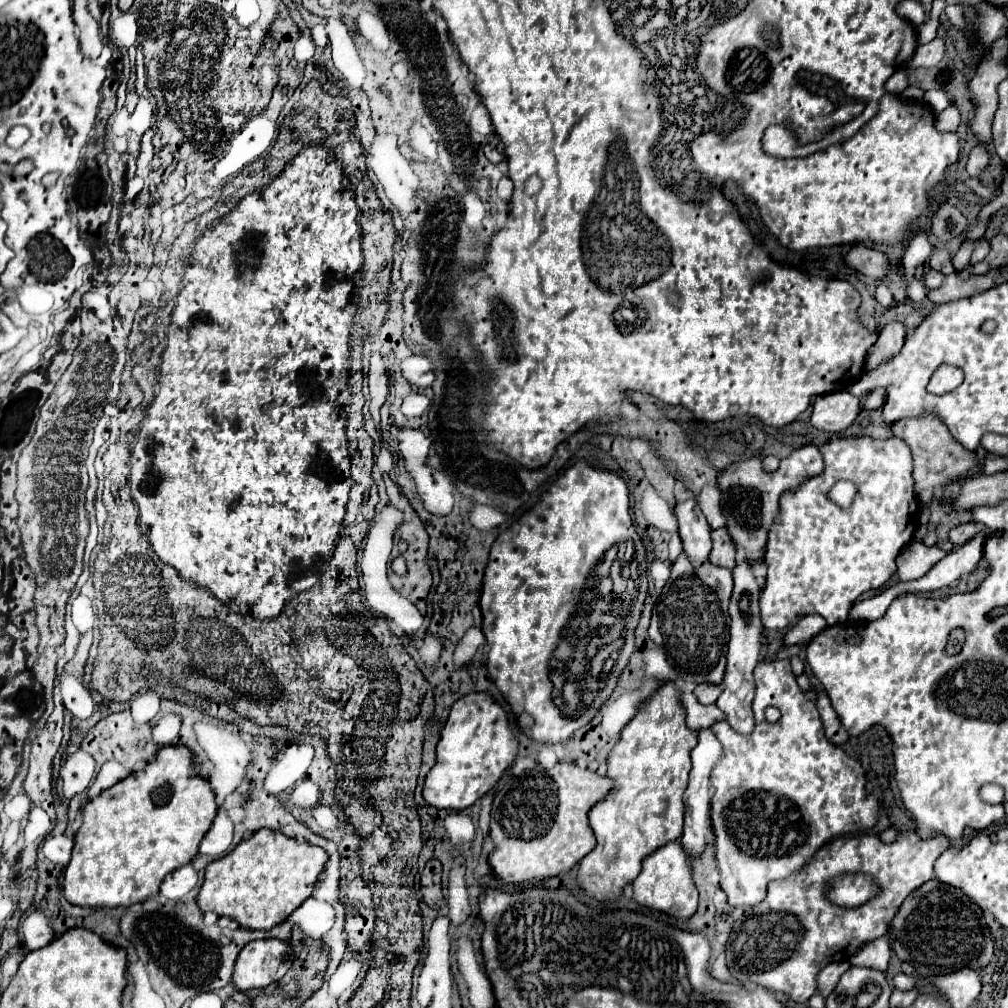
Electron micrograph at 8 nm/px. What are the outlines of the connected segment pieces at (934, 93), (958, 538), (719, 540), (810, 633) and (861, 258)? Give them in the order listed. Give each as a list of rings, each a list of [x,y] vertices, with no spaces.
[[[932,89],[926,91],[924,94],[924,101],[932,107],[932,111],[934,113],[940,113],[940,111],[944,111],[944,107],[948,107],[950,105],[950,100],[945,91],[942,89]]]
[[[966,523],[966,525],[958,525],[950,531],[950,541],[954,545],[962,545],[964,541],[970,541],[976,533],[980,533],[984,527],[980,523]]]
[[[714,529],[712,541],[714,541],[714,547],[710,551],[708,561],[718,565],[718,567],[732,569],[736,565],[736,547],[734,547],[728,531],[726,529]]]
[[[806,615],[802,617],[784,637],[786,645],[794,645],[794,643],[806,643],[810,641],[814,635],[818,635],[822,629],[826,627],[826,621],[820,615]]]
[[[854,245],[850,249],[850,253],[846,255],[846,265],[872,279],[884,279],[888,277],[888,271],[890,271],[888,257],[864,245]]]

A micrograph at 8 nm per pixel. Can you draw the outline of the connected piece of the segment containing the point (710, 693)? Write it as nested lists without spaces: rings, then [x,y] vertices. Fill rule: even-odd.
[[[702,683],[702,685],[696,685],[696,687],[694,687],[696,699],[698,699],[700,703],[706,703],[706,705],[708,705],[708,703],[716,703],[716,699],[720,697],[720,693],[722,693],[722,685],[712,685],[712,683],[710,683],[710,685],[708,685],[708,683],[704,685],[704,683]]]

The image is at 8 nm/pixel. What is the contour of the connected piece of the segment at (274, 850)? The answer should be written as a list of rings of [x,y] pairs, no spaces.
[[[260,829],[206,867],[206,879],[196,903],[200,911],[228,917],[240,927],[272,929],[310,897],[326,861],[328,855],[320,847],[298,843],[280,831]]]

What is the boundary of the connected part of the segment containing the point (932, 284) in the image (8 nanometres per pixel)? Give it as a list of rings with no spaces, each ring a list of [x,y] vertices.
[[[928,271],[924,277],[924,283],[928,289],[940,289],[944,285],[944,273],[940,271]]]

